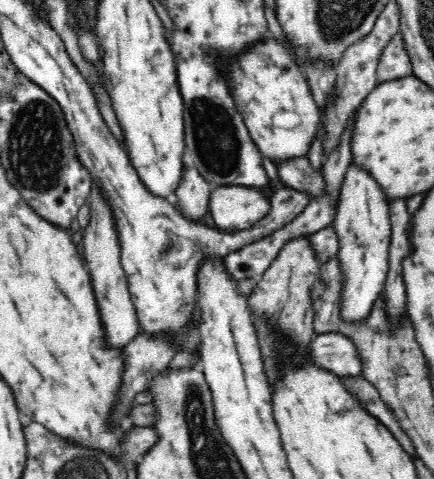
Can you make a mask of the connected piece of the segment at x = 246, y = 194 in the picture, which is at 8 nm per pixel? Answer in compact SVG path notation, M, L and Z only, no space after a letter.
M218 186L211 192L207 218L222 232L236 232L264 218L270 207L269 197L260 188Z

